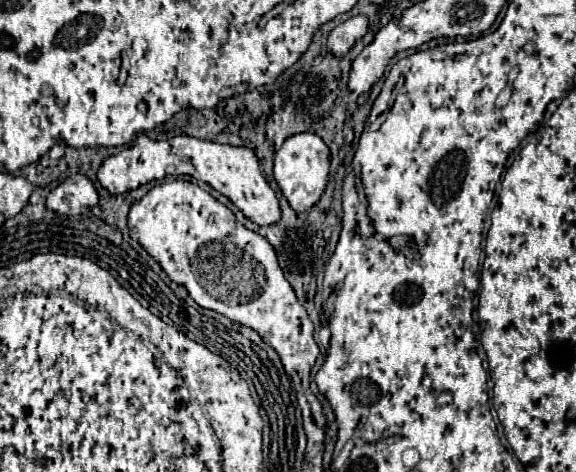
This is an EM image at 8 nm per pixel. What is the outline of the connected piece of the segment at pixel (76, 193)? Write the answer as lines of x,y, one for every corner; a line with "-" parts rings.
71,175
47,197
47,209
61,215
81,215
99,203
95,185
85,175

